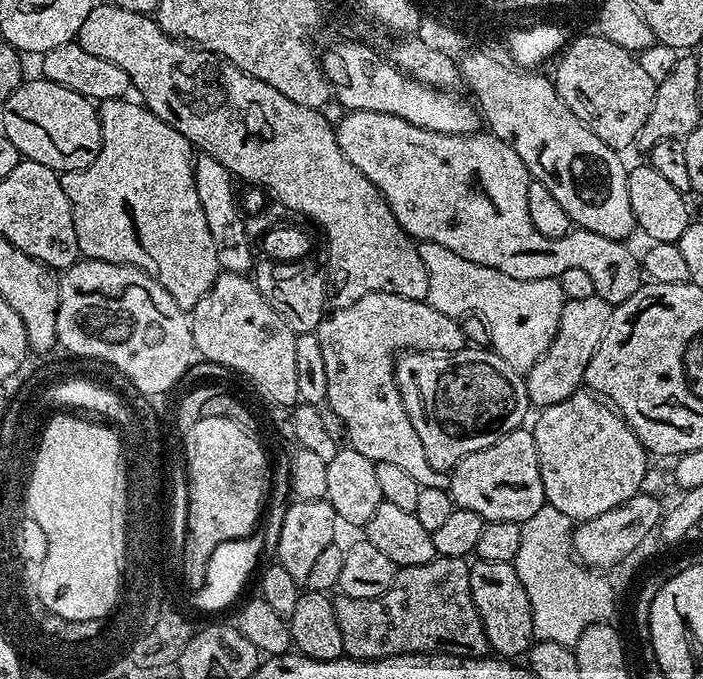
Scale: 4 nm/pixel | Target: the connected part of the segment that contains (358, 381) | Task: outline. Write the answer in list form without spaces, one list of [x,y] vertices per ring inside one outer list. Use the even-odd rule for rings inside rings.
[[[366,294],[362,298],[358,298],[358,302],[354,302],[345,308],[336,308],[329,311],[324,319],[320,321],[319,328],[315,334],[318,342],[322,345],[322,359],[326,365],[326,401],[327,407],[332,407],[332,412],[338,419],[344,423],[344,432],[348,435],[346,440],[347,447],[358,450],[358,454],[366,454],[366,458],[370,458],[374,463],[390,462],[394,466],[398,466],[401,470],[407,470],[413,476],[414,482],[418,482],[421,488],[442,488],[447,489],[450,479],[449,473],[434,470],[434,466],[430,466],[430,462],[426,459],[426,450],[422,450],[422,441],[418,439],[418,430],[414,430],[414,422],[410,422],[410,418],[406,414],[406,406],[400,397],[400,391],[396,385],[396,374],[394,371],[394,361],[398,354],[410,352],[457,352],[459,348],[465,347],[464,332],[460,329],[461,321],[454,316],[442,314],[442,310],[434,310],[434,306],[430,306],[423,300],[411,300],[410,298],[398,298],[398,294]]]

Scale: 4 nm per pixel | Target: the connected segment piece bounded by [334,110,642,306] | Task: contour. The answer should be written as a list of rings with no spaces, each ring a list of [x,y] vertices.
[[[348,110],[343,115],[340,124],[338,120],[334,128],[342,154],[346,154],[346,158],[350,158],[350,162],[354,162],[354,166],[358,166],[370,182],[374,182],[402,230],[406,230],[413,240],[446,246],[446,250],[454,250],[454,254],[458,254],[458,258],[466,258],[466,262],[490,266],[490,270],[510,274],[510,278],[519,280],[559,278],[562,270],[575,266],[590,274],[596,295],[613,306],[626,302],[630,294],[640,289],[642,264],[637,253],[635,256],[627,248],[627,243],[594,234],[585,228],[576,228],[562,238],[545,238],[534,230],[530,210],[526,210],[526,190],[530,179],[528,167],[522,158],[518,158],[512,145],[491,134],[451,136],[431,132],[394,114]]]

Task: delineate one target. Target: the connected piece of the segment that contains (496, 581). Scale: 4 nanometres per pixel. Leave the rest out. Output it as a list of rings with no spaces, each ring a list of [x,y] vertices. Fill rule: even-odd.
[[[476,560],[468,569],[470,594],[480,615],[488,647],[497,657],[523,657],[534,643],[530,599],[519,580],[519,574],[509,562]]]

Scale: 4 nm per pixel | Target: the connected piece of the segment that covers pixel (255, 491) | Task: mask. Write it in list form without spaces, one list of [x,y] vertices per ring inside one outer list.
[[[204,414],[194,422],[188,436],[183,437],[183,459],[186,461],[188,486],[188,524],[183,551],[180,553],[178,568],[184,571],[184,580],[189,589],[201,586],[206,576],[206,566],[214,549],[230,539],[242,539],[253,535],[256,523],[262,520],[266,508],[266,493],[270,485],[270,460],[264,457],[264,448],[252,437],[253,433],[236,421],[226,417]]]

